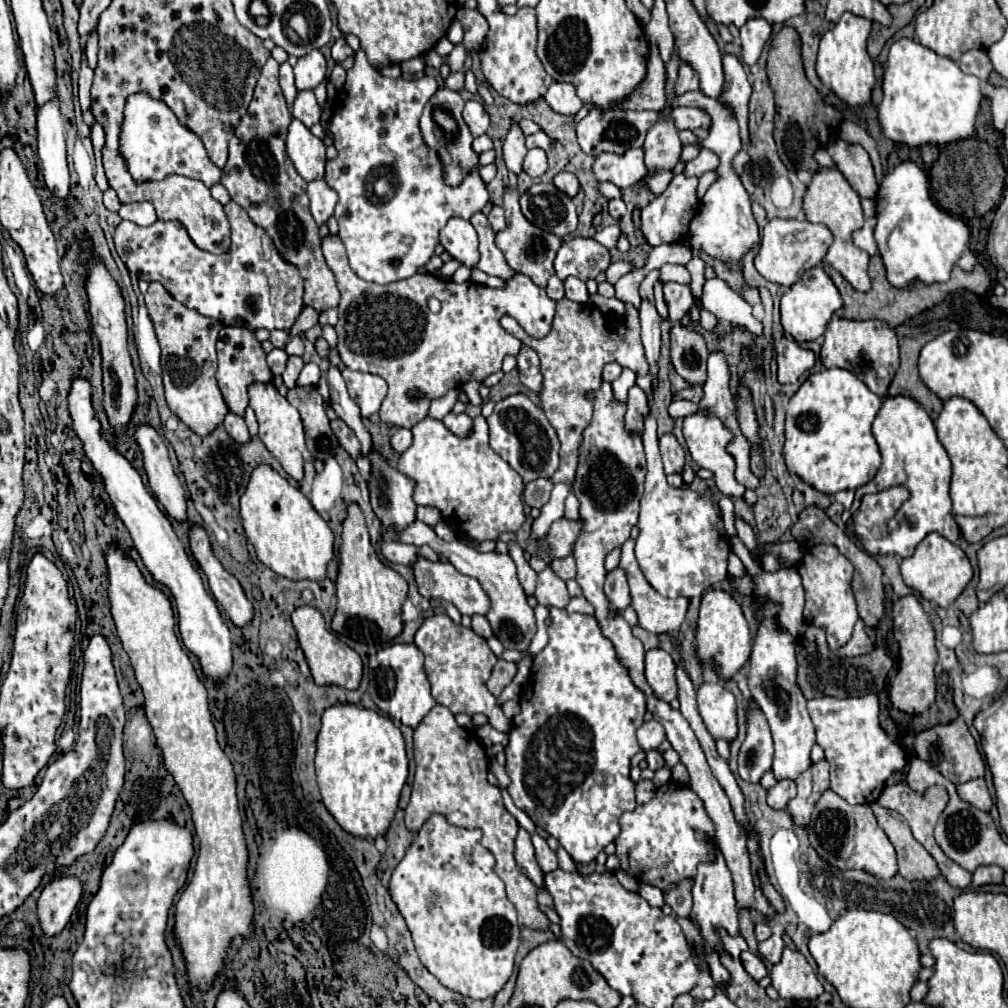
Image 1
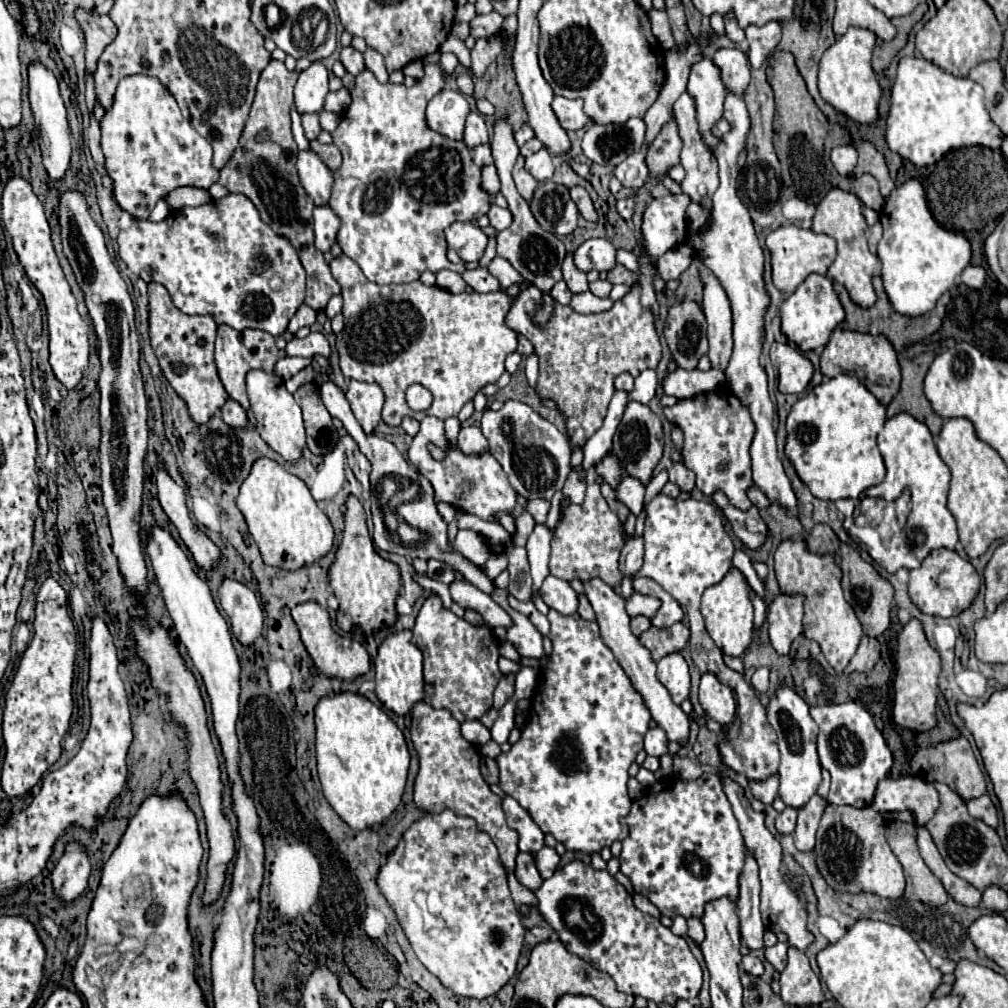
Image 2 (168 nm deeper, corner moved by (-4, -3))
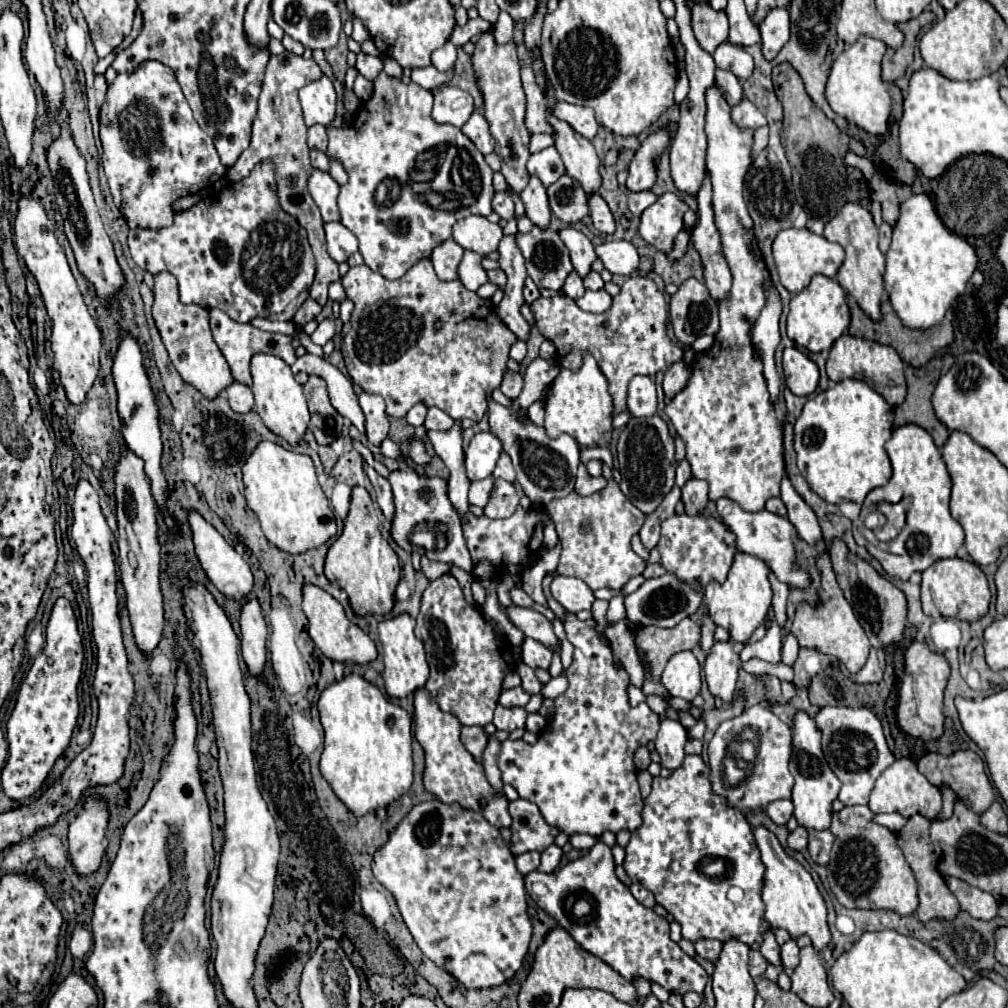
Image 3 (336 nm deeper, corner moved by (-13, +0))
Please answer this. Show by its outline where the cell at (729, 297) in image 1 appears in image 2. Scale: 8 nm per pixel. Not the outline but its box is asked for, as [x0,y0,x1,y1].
[770,343,814,393]

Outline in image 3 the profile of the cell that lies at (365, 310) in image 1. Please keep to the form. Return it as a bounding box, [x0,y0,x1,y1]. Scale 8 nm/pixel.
[341,258,517,422]

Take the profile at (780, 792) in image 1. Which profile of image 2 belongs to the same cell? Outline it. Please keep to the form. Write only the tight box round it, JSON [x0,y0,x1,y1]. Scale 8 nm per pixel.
[776,807,796,833]

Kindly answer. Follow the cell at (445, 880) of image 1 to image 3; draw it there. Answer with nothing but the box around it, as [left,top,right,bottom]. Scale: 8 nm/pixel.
[371,798,531,988]

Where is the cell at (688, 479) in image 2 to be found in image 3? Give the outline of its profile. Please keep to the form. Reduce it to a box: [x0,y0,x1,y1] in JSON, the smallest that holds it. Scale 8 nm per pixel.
[683,478,707,516]

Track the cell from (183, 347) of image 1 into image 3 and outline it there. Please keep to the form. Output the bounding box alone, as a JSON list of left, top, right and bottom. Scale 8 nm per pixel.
[153,272,233,398]

